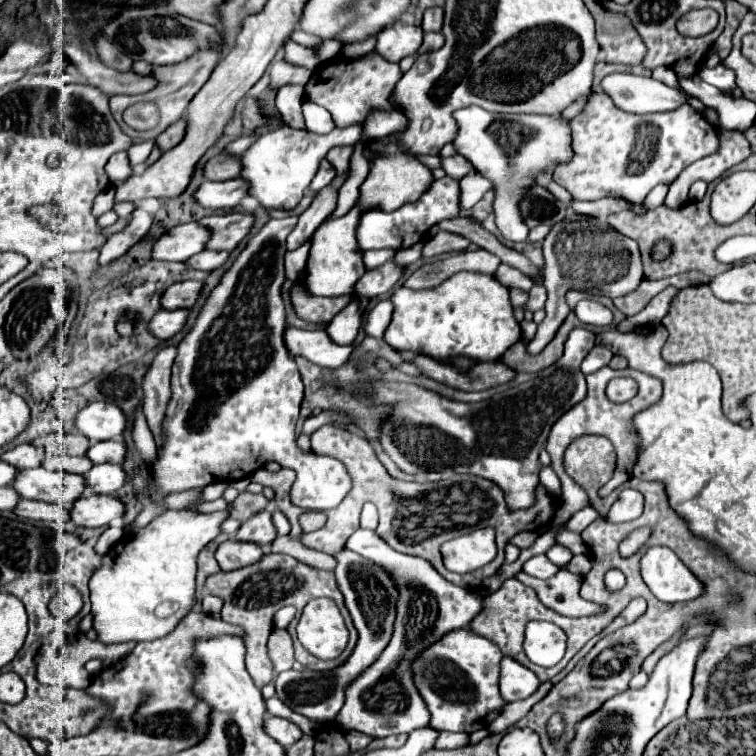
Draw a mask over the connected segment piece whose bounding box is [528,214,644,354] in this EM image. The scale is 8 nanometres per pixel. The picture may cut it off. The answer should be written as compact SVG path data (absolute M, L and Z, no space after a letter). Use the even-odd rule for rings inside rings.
M566 216L566 220L560 220L554 224L548 232L548 236L542 240L542 254L544 254L544 288L548 290L546 300L546 318L538 326L538 332L534 340L528 342L528 352L538 354L546 348L546 344L554 338L562 322L568 318L570 308L564 300L564 294L568 290L584 290L598 296L624 296L642 282L642 262L638 244L630 238L614 232L608 222L600 222L592 216Z

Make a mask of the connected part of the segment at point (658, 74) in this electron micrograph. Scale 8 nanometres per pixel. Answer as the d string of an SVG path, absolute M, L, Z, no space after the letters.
M658 66L654 72L652 72L652 78L656 78L656 80L660 80L660 82L664 82L666 86L672 86L672 88L678 88L684 96L688 96L682 88L680 88L680 84L678 84L678 76L670 70L670 68L666 68L666 66Z

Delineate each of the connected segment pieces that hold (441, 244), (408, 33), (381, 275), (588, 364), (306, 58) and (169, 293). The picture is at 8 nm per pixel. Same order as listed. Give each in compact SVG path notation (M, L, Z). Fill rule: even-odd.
M438 232L432 240L428 240L422 248L422 256L424 258L432 258L432 256L440 256L446 252L462 252L466 250L470 244L470 240L466 240L464 236L456 236L450 232Z
M396 22L376 34L376 48L382 58L390 62L400 62L404 56L414 54L418 50L418 44L422 44L422 28L414 24Z
M390 260L376 269L366 271L356 284L356 294L374 298L384 292L390 292L400 276L402 276L402 268Z
M595 345L580 365L585 375L596 372L609 364L612 352L604 346Z
M286 40L282 56L284 56L284 60L286 60L286 62L306 66L308 70L314 70L314 68L320 64L320 62L318 62L318 58L312 54L312 50L310 50L310 48L300 46L300 44L296 44L294 40Z
M178 282L172 284L170 288L166 288L166 292L162 294L162 308L164 310L176 310L176 308L190 308L196 298L198 292L202 288L202 282Z

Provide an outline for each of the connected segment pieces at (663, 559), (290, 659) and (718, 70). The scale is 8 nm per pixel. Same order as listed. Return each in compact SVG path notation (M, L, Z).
M666 546L648 548L640 562L642 578L650 592L668 604L694 600L704 592L704 586L682 564L682 560Z
M274 628L270 638L268 638L268 658L272 660L274 672L284 672L290 670L294 664L294 650L292 650L292 640L286 630Z
M718 64L714 68L702 67L700 74L698 74L704 82L716 86L718 90L726 92L736 87L736 76L733 70L724 68L722 64Z

